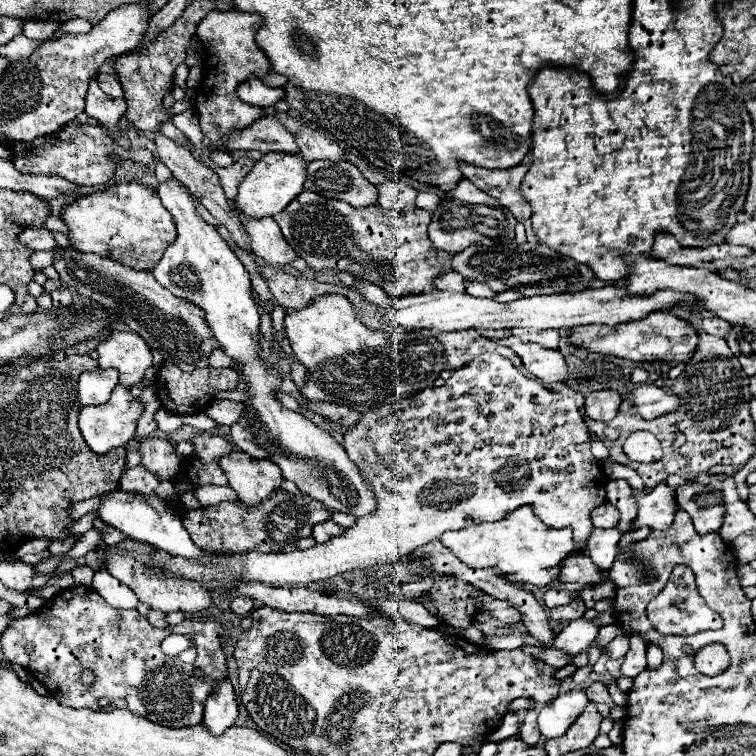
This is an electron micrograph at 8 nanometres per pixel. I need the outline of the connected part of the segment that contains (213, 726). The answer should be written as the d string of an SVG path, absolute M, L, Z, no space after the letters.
M224 679L224 681L218 683L216 693L212 693L204 705L206 707L204 707L202 725L212 735L220 735L228 727L234 725L234 721L238 717L238 705L236 705L232 683L228 679Z

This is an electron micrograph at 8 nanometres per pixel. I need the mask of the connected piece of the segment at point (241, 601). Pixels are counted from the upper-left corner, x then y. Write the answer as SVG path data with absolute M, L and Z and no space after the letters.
M238 597L238 599L232 599L230 609L232 609L236 615L246 617L246 615L254 609L254 601L252 601L252 599L248 599L248 597Z

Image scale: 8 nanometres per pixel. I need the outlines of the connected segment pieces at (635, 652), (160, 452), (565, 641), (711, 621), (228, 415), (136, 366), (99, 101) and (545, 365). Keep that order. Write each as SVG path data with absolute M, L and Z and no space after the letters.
M634 633L628 635L630 637L630 649L624 657L624 663L622 663L622 675L624 677L630 677L634 679L640 671L646 669L646 641L636 637Z
M146 437L140 445L140 465L160 479L174 479L180 469L180 459L174 453L174 445L160 437Z
M606 611L604 615L600 615L596 621L588 621L588 619L574 619L570 621L560 633L554 635L552 639L552 647L558 651L564 651L568 657L576 657L582 651L586 651L586 647L596 639L600 625L608 625L614 623L614 613Z
M684 565L674 567L664 591L648 603L646 615L648 615L648 621L654 625L654 629L664 635L668 635L668 633L694 635L704 629L720 629L722 627L722 617L704 603L704 599L696 591L694 573Z
M212 401L204 413L212 417L218 425L232 425L240 417L242 405L236 401Z
M112 331L96 351L100 355L100 369L118 369L120 385L124 387L132 387L142 381L144 371L152 367L152 351L138 333Z
M94 79L90 83L88 95L86 95L86 115L94 117L104 129L108 129L112 133L120 133L118 123L124 117L124 113L126 113L124 97L120 97L120 99L106 97Z
M510 337L510 339L498 341L498 343L510 347L522 359L526 369L546 385L562 383L562 381L566 381L566 377L570 377L570 371L568 371L566 361L560 351L550 351L536 343L522 341L518 337Z

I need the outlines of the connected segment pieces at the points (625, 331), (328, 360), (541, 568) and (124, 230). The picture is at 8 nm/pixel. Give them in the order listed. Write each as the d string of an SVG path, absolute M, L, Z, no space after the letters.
M656 311L640 321L628 321L620 325L584 325L566 333L572 345L582 347L600 355L616 355L630 361L674 361L684 363L692 359L692 353L698 343L698 335L692 325L684 319L678 319L670 311Z
M322 295L300 311L286 311L284 327L296 359L310 373L300 387L308 401L352 405L366 413L384 405L392 397L392 387L432 383L444 369L442 345L434 335L418 333L418 341L394 341L388 331L364 327L356 319L352 303L340 295Z
M520 507L508 513L508 517L500 521L484 521L474 523L468 521L464 529L448 531L440 535L440 543L448 547L462 563L468 567L496 567L510 581L530 583L536 587L544 587L558 577L560 561L576 553L576 545L572 541L572 529L554 529L544 525L532 507Z
M134 181L78 197L62 209L60 219L68 227L68 241L74 249L98 253L132 269L152 269L176 239L174 219L160 203L156 191Z

